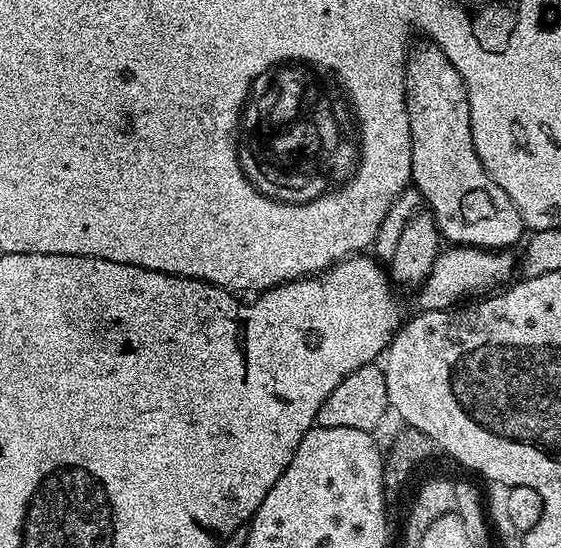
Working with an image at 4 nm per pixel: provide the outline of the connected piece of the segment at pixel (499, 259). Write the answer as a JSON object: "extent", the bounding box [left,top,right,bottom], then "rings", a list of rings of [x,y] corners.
{"extent":[418,245,517,311],"rings":[[[451,245],[440,250],[430,277],[421,285],[420,291],[423,292],[419,295],[420,304],[418,306],[425,311],[446,311],[472,297],[494,292],[510,284],[513,279],[511,274],[517,271],[516,256],[514,259],[511,254],[512,252],[507,249],[484,249],[458,245]]]}

